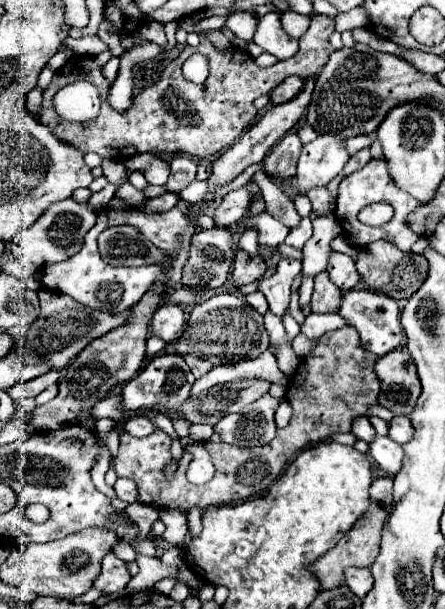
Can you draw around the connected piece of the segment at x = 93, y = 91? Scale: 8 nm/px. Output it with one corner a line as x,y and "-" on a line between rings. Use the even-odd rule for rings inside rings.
76,81
54,95
54,111
66,121
90,121
100,111
98,89
88,81

